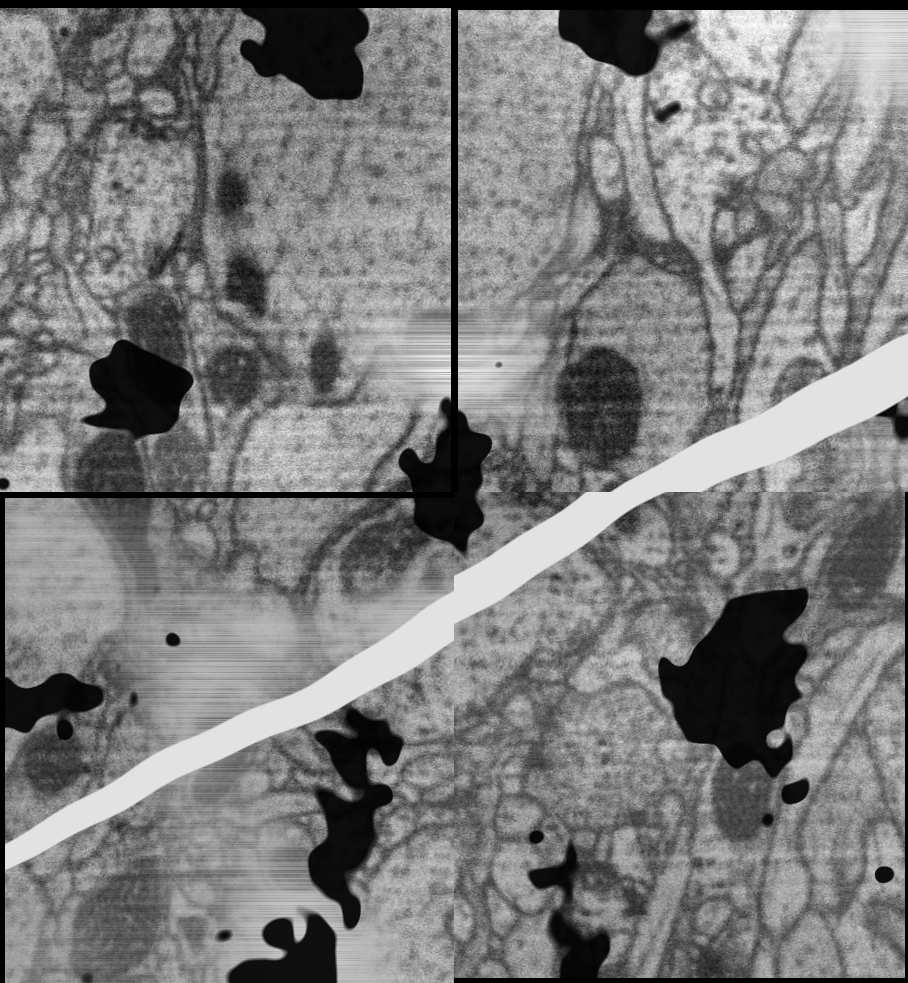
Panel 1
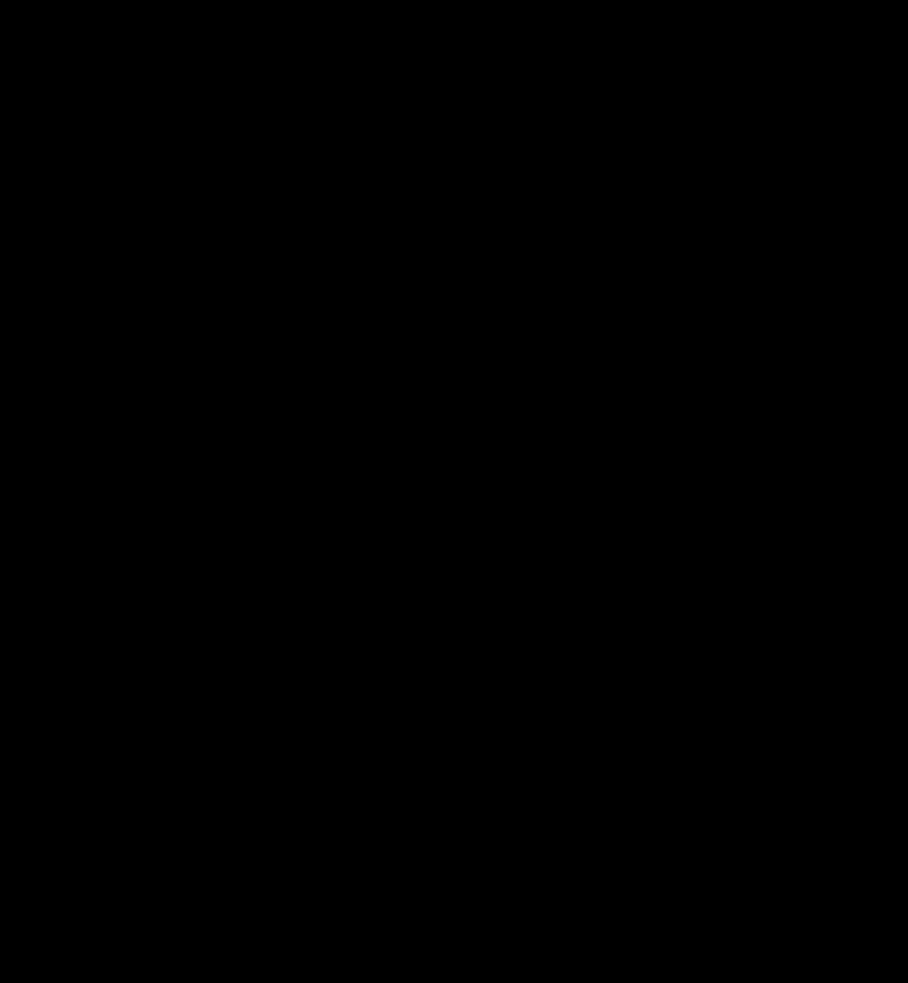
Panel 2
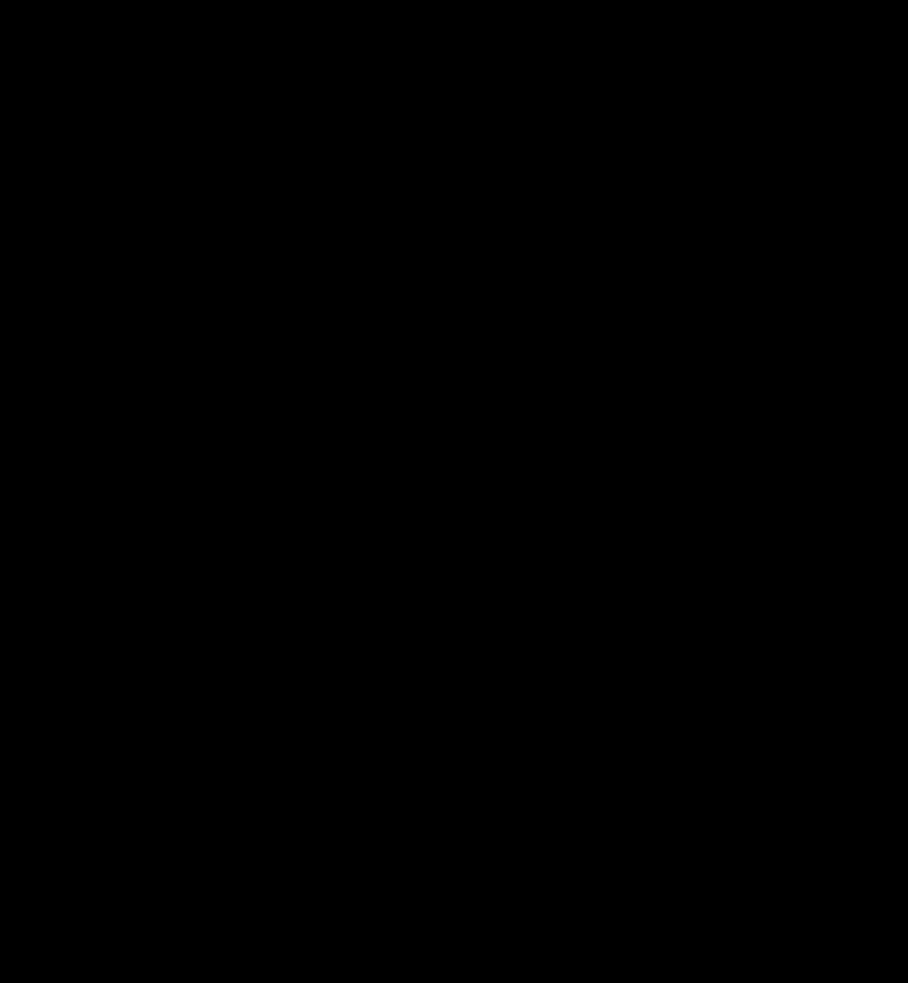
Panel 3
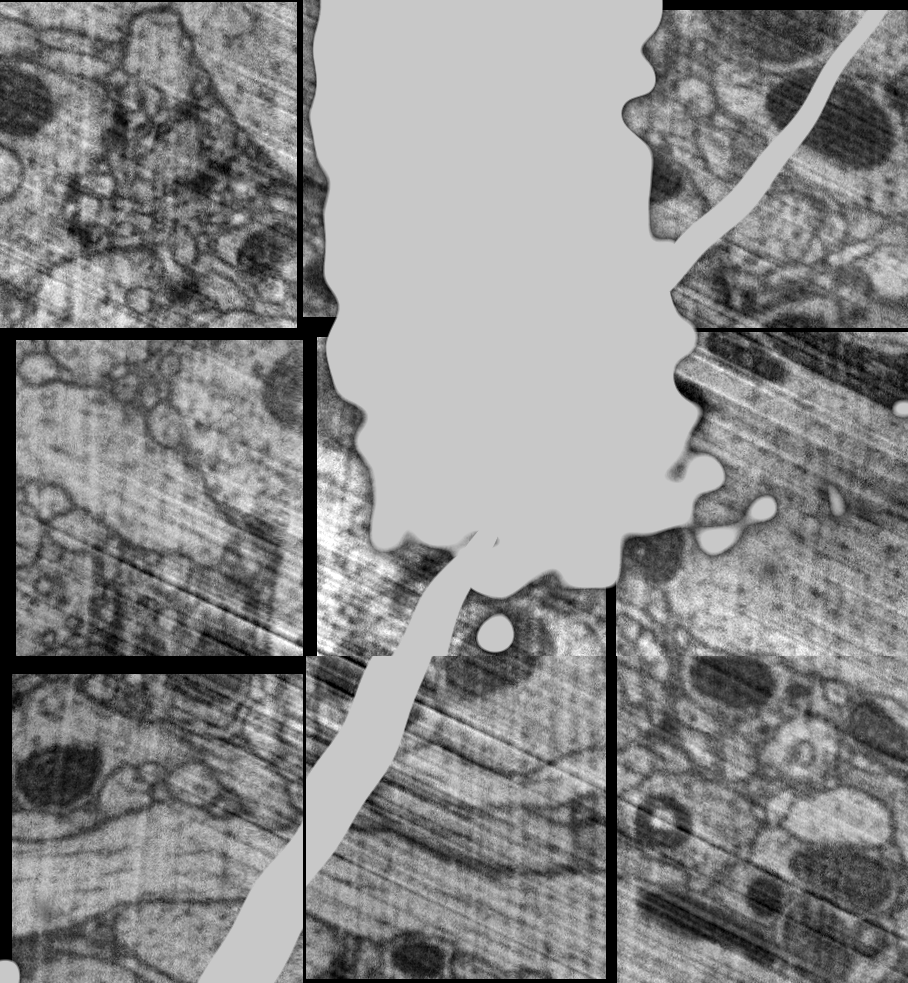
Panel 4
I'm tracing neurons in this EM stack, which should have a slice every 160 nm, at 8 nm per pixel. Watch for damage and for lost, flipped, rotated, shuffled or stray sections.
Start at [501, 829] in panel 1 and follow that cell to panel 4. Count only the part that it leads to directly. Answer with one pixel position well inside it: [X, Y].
[74, 530]

